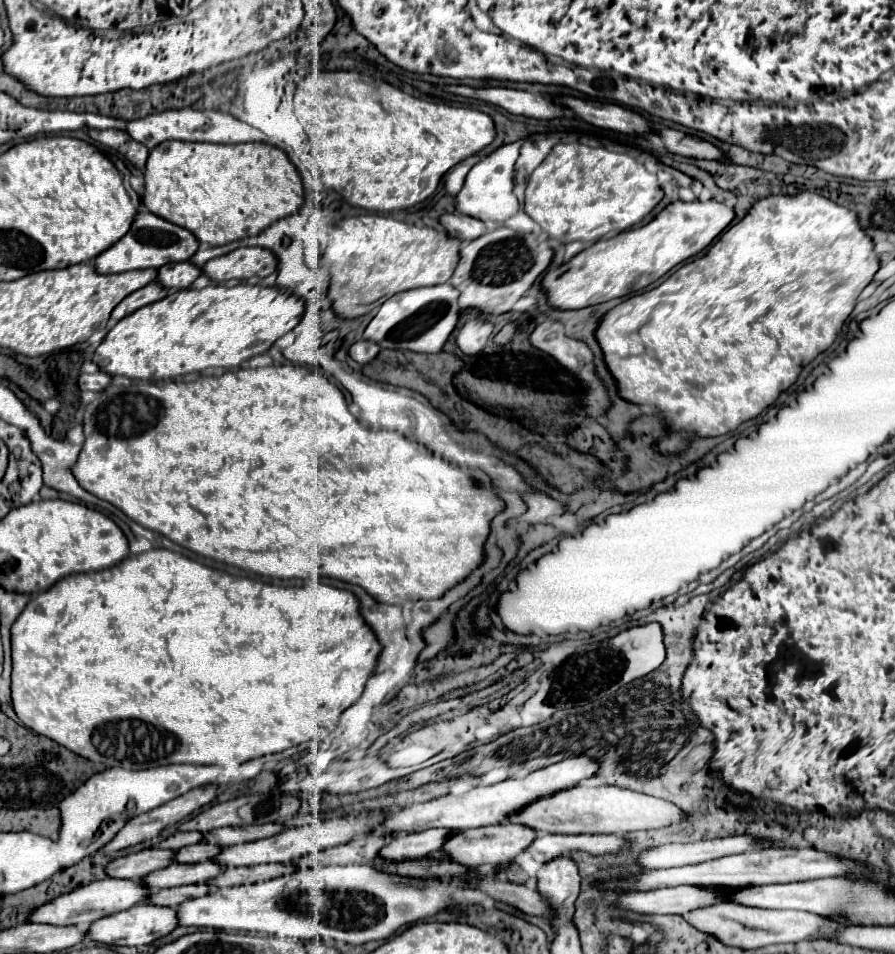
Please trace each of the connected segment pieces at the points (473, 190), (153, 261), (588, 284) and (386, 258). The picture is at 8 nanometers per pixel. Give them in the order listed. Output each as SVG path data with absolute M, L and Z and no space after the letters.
M515 141L511 145L503 145L497 151L493 151L489 157L485 157L483 161L479 161L467 175L463 189L459 191L459 195L455 197L457 201L457 209L469 217L481 219L481 221L505 221L509 217L513 217L519 209L519 205L513 205L513 199L517 199L513 195L513 165L519 157L519 149L521 149L523 141Z
M149 211L137 213L129 233L119 239L113 247L103 251L99 257L95 257L95 269L99 273L125 273L125 271L135 271L135 269L159 269L167 263L181 263L189 261L195 251L199 249L199 241L195 235L183 227L177 227Z
M715 199L705 203L673 201L647 225L623 231L613 239L597 241L559 269L549 271L543 279L543 289L549 303L557 309L583 309L641 291L675 265L701 253L733 221L733 217L733 209Z
M347 217L339 221L333 229L333 241L325 251L325 261L331 273L329 299L333 301L333 311L343 319L353 319L369 313L365 309L379 307L399 291L447 283L457 267L459 245L461 241L451 239L443 229L437 231L431 227L417 227L391 217Z

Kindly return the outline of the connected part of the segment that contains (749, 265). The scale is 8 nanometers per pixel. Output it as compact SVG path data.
M799 193L799 195L771 195L761 201L757 201L751 211L741 219L737 225L733 225L727 233L719 237L719 241L695 261L679 267L673 275L669 275L661 285L647 289L639 295L633 295L613 307L601 321L601 325L595 331L595 337L603 349L605 361L613 377L617 379L619 395L631 403L639 405L657 405L661 409L661 415L673 423L673 427L681 427L681 431L693 431L703 437L717 437L725 435L737 425L741 425L747 419L757 417L767 405L771 405L781 391L791 387L801 373L803 365L811 363L821 351L825 351L837 337L837 331L843 327L847 317L851 315L859 293L871 283L873 275L879 269L879 259L873 251L871 237L859 227L859 217L855 211L849 211L847 207L841 207L821 195L815 193Z

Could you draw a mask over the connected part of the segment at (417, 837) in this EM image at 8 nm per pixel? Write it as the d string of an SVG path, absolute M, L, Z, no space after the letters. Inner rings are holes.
M425 829L417 833L401 833L385 851L379 851L379 855L385 855L389 859L419 859L421 855L427 855L429 851L441 849L441 845L453 835L451 829Z

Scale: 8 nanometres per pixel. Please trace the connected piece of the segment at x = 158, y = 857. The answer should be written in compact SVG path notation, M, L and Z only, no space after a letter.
M159 847L143 849L139 853L131 853L131 855L111 861L107 865L107 875L117 877L117 879L137 879L137 877L141 879L157 869L165 869L165 867L177 863L175 855L177 855L177 851L159 849Z

